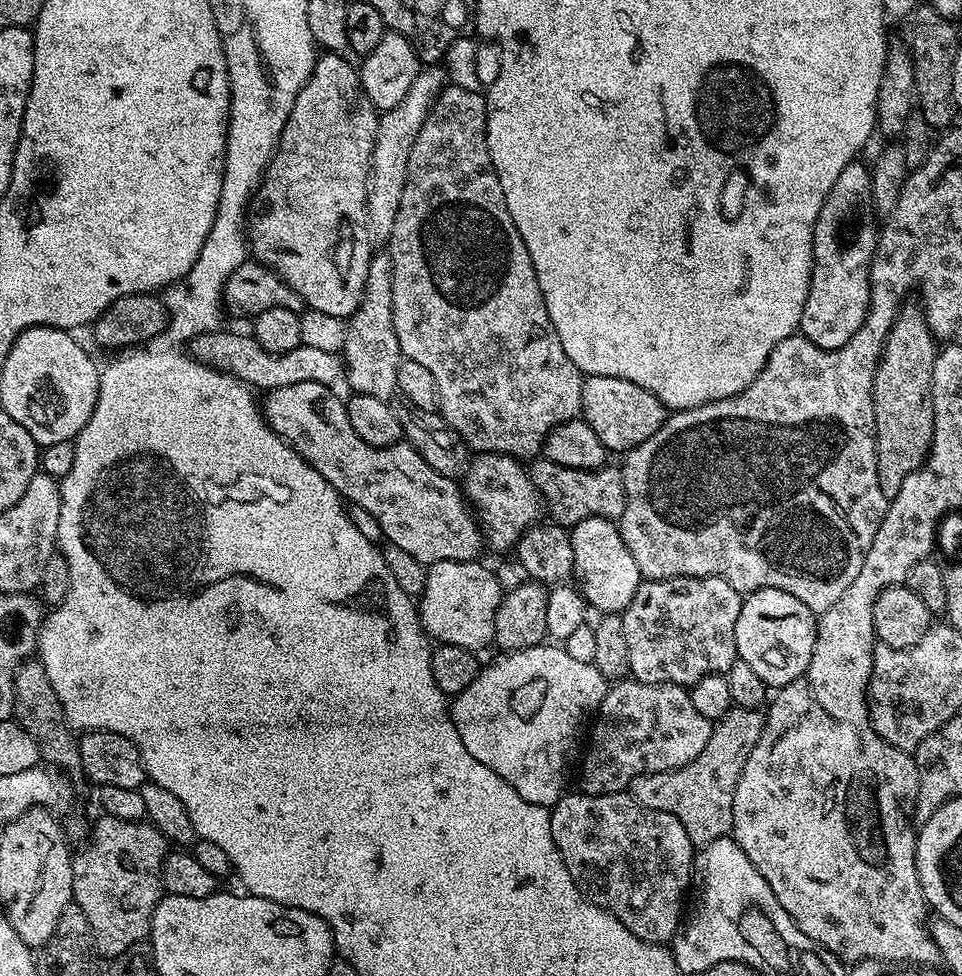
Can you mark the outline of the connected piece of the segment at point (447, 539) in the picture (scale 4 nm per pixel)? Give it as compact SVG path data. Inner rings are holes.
M318 382L273 388L262 400L264 420L349 505L357 504L374 514L388 544L406 550L425 566L443 560L475 561L486 541L461 485L434 470L407 442L385 448L362 442L354 426L350 426L347 403L332 392L329 385Z

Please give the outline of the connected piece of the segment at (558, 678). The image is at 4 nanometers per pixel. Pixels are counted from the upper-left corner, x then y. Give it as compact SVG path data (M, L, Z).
M548 642L540 643L534 648L505 651L498 656L500 657L493 664L485 663L477 672L474 680L470 682L470 686L466 686L466 690L462 690L451 701L452 721L458 730L458 738L462 738L462 746L466 746L466 750L470 750L470 754L474 754L474 758L478 758L478 762L482 762L482 766L490 766L490 770L494 770L494 774L498 774L498 778L502 778L510 786L514 786L514 790L518 790L518 794L522 798L526 798L526 802L551 809L552 805L557 804L566 794L567 788L564 787L568 784L568 767L571 766L572 759L576 756L576 743L580 740L580 731L583 730L584 723L586 723L586 728L590 717L604 701L604 695L607 694L610 687L609 681L605 680L604 675L592 663L578 662L575 658L570 658L570 654L566 654L563 647L553 646Z

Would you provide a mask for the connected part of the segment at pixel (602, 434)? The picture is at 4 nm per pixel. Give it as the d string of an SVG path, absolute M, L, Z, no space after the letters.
M585 375L580 416L598 434L605 450L626 454L664 425L666 409L654 393L634 382L626 382L626 378Z

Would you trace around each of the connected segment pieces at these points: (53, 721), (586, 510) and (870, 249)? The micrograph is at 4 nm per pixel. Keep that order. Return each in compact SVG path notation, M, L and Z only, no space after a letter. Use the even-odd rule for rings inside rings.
M29 658L17 668L14 678L14 694L16 695L14 719L27 730L30 738L34 738L40 751L41 761L65 773L79 773L81 771L80 741L77 733L70 727L68 719L64 717L62 702L58 702L58 694L54 694L54 686L50 686L50 678L46 678L46 670L39 659Z
M536 458L531 461L530 475L543 507L546 512L548 508L551 519L558 525L571 526L586 518L606 518L616 522L626 510L624 477L619 467L570 469L568 465L556 465L547 458Z
M860 163L847 164L842 174L838 174L838 182L834 182L826 202L822 202L822 210L814 226L812 285L808 291L806 306L802 310L799 331L822 350L838 350L846 346L846 342L850 342L850 338L858 334L868 313L872 259L876 253L878 239L878 217L876 208L872 205L872 174L867 163Z

